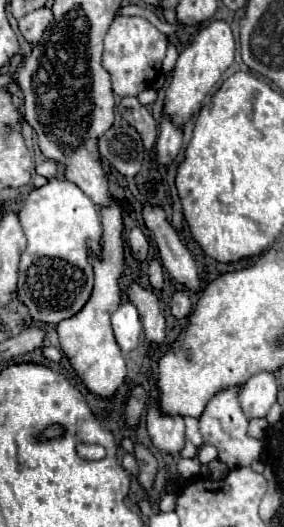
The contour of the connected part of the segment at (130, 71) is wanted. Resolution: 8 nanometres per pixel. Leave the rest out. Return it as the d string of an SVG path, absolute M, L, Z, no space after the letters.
M117 16L105 36L103 68L111 76L111 86L117 96L137 96L145 88L151 88L161 74L161 62L165 58L167 38L149 20L141 16Z

